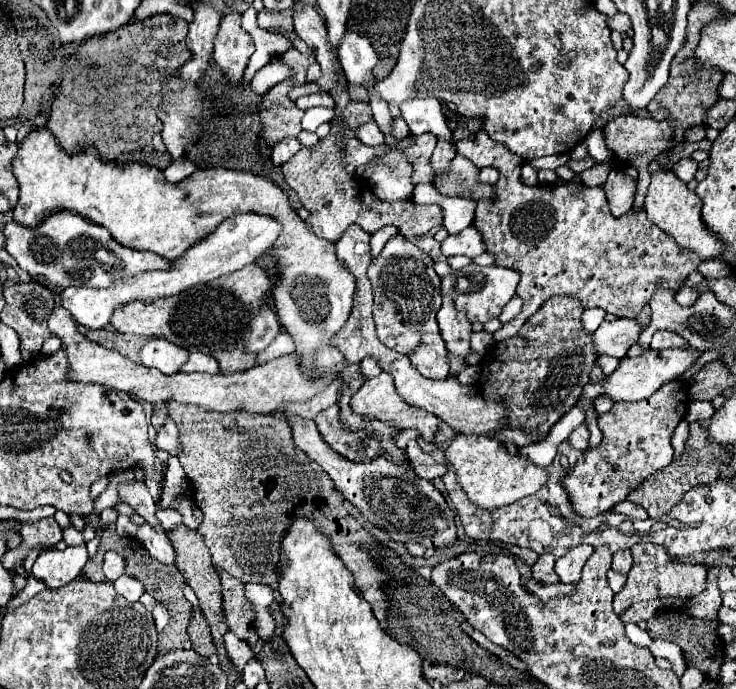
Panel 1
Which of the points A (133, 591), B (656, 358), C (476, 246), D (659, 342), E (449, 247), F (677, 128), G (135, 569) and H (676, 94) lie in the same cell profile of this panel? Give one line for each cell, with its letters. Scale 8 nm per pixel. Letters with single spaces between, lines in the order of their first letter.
A
B
C E
D
F H
G

